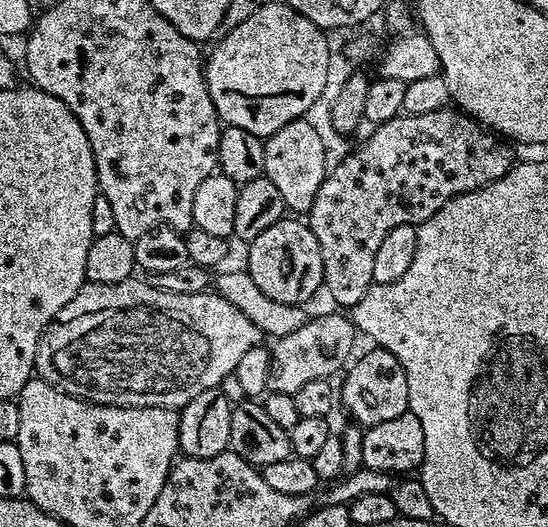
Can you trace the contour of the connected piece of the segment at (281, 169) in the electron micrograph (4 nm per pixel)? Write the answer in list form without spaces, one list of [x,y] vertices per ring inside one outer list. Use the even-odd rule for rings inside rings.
[[[307,118],[290,121],[290,125],[282,125],[282,129],[278,129],[278,133],[274,133],[264,140],[266,165],[264,166],[263,178],[274,181],[274,186],[282,192],[282,201],[285,208],[292,213],[306,213],[311,209],[314,205],[314,197],[318,193],[318,189],[330,167],[328,155],[324,152],[324,139],[320,136],[319,129],[308,122]]]

